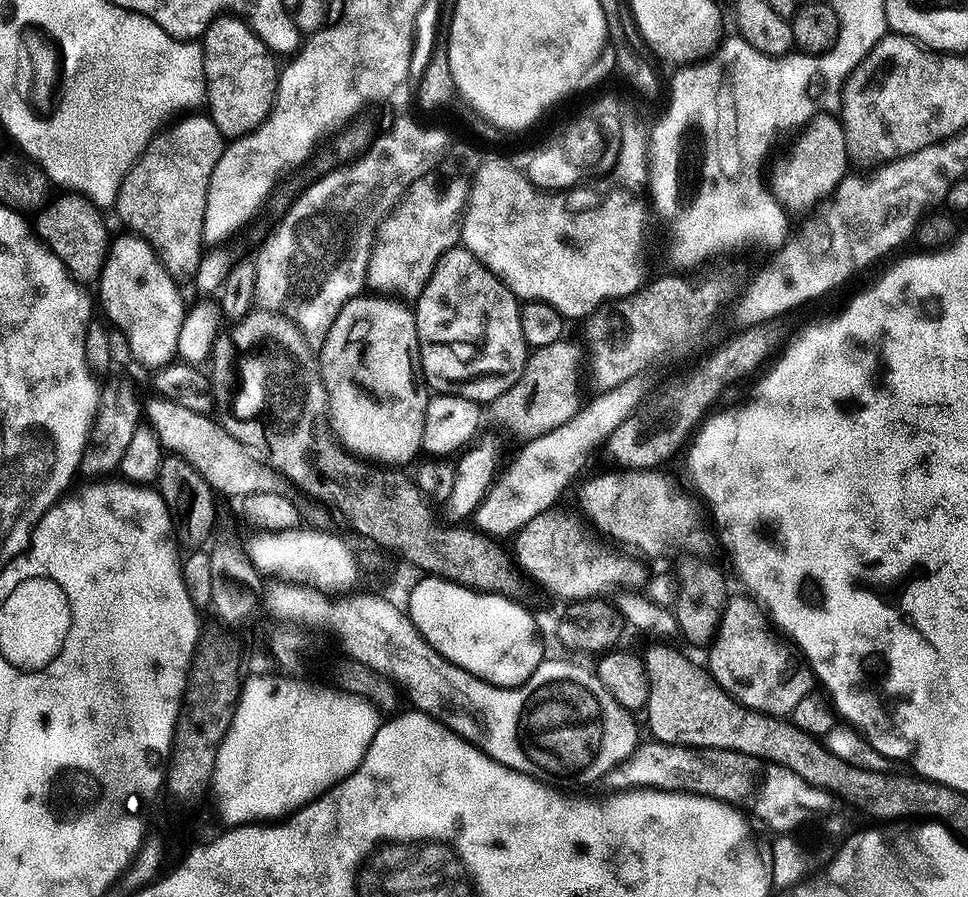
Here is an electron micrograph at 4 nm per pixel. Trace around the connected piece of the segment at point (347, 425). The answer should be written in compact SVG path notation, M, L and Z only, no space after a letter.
M361 294L346 302L334 318L326 338L319 341L318 359L320 361L319 383L328 396L328 422L332 425L332 434L339 440L340 445L351 452L357 458L363 458L368 462L375 462L380 466L404 466L408 464L416 455L421 455L424 447L424 423L426 422L426 406L430 399L430 392L424 389L426 377L420 366L420 343L418 342L418 330L416 329L416 313L407 303L396 298L389 298L379 294Z

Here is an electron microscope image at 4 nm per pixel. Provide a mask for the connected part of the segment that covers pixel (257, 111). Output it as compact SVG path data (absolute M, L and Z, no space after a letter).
M225 14L216 17L205 30L204 77L208 83L206 112L226 138L239 138L250 134L268 117L276 97L278 79L277 57L254 34L243 20Z

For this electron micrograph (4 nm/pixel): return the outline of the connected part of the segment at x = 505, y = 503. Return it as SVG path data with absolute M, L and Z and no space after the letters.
M643 375L632 376L608 391L597 393L586 406L580 410L578 408L567 422L527 441L508 470L497 477L473 513L475 527L493 538L511 537L534 516L554 506L561 499L560 494L587 462L589 453L599 445L601 447L609 434L643 403L648 390L644 379Z

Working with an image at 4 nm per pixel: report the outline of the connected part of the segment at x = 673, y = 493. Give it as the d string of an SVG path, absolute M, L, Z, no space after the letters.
M625 468L604 472L601 476L592 476L580 488L580 508L596 523L600 532L637 548L637 553L648 556L660 556L671 548L681 548L684 554L704 554L712 544L712 536L704 529L704 520L696 509L696 504L671 480L663 476L660 470L651 468Z

